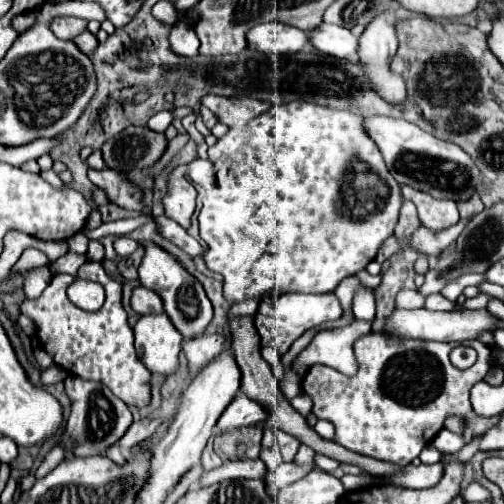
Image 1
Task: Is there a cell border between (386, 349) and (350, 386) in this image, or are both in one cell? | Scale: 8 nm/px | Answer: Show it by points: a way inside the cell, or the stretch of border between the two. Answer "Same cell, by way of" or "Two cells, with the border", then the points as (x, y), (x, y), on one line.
Same cell, by way of (367, 379)

